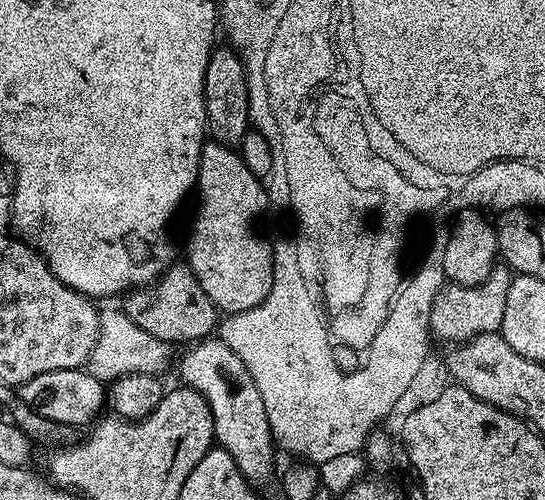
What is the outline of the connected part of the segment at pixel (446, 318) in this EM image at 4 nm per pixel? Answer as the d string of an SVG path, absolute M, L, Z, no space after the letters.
M498 266L486 278L484 284L477 288L467 288L457 284L445 283L434 298L434 306L430 306L430 326L428 331L433 341L441 340L447 346L467 344L475 336L487 332L499 332L502 326L502 313L506 311L506 293L510 290L513 271L507 266Z

